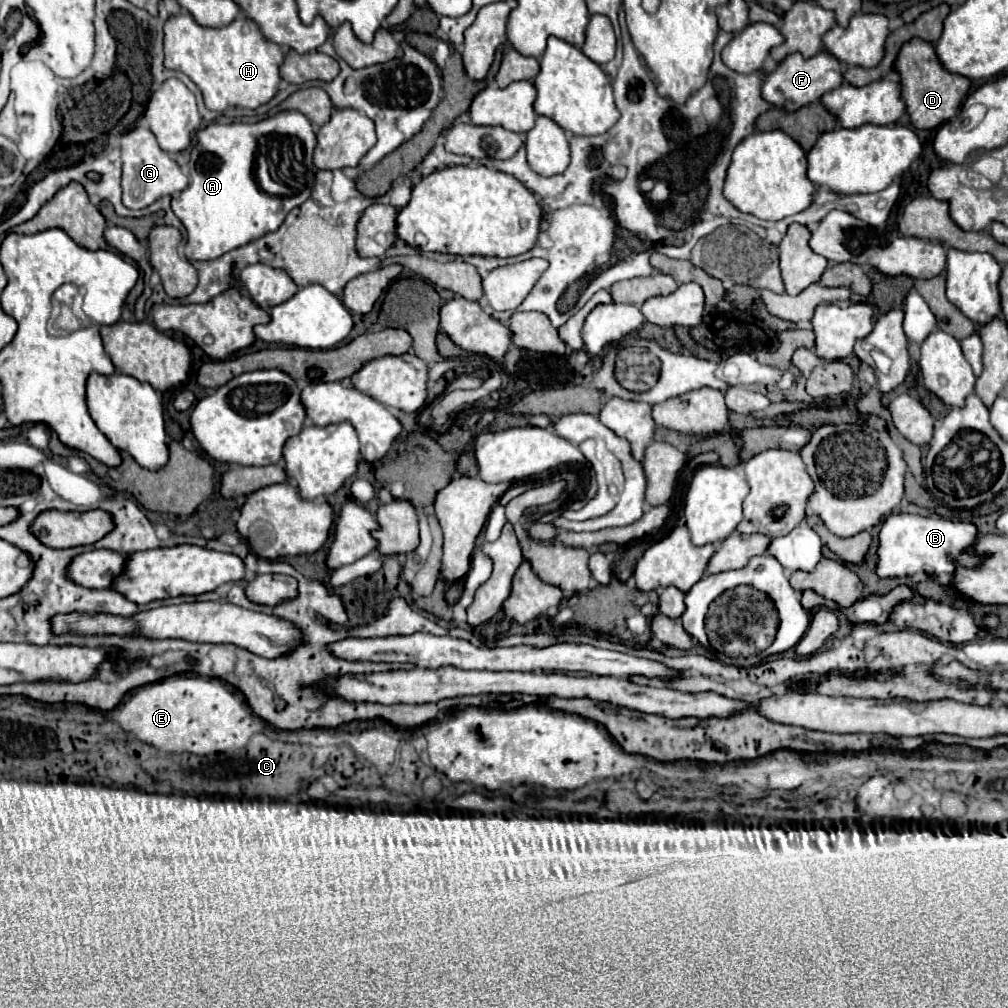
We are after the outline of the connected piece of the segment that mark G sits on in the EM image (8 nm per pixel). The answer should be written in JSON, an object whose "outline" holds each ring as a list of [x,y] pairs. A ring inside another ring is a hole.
{"outline":[[[137,125],[133,131],[121,137],[121,161],[123,161],[123,205],[129,209],[143,209],[157,199],[183,191],[189,183],[187,175],[181,173],[179,165],[157,145],[151,129],[147,125]]]}

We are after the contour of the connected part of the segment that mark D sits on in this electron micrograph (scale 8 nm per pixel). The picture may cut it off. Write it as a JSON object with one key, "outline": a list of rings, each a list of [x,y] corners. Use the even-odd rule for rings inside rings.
{"outline":[[[923,39],[907,41],[901,47],[893,69],[901,77],[901,81],[899,81],[901,97],[905,101],[907,113],[909,113],[909,105],[911,105],[909,117],[911,117],[913,127],[917,127],[917,129],[935,129],[941,123],[945,123],[947,119],[951,119],[959,111],[961,101],[969,91],[969,79],[945,71],[937,59],[933,45]]]}

